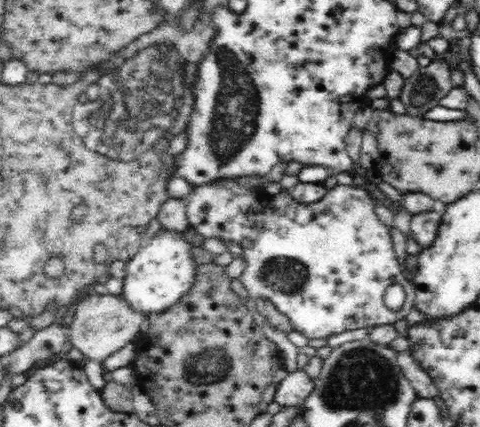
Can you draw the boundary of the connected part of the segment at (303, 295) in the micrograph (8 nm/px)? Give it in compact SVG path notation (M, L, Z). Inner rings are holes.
M219 180L214 184L204 184L200 186L198 191L188 201L189 223L190 227L201 233L207 238L221 237L227 242L228 249L234 255L245 254L247 256L247 269L241 275L240 280L245 285L249 295L253 298L264 297L269 299L283 314L293 322L295 330L302 333L309 340L313 338L329 338L332 335L341 333L347 328L358 328L363 326L376 326L384 323L393 323L405 316L411 309L417 306L417 292L415 292L414 284L411 284L403 275L401 266L395 256L395 247L393 246L393 237L391 236L390 227L387 227L377 215L375 211L375 201L369 196L365 189L355 187L354 185L339 185L333 189L329 189L325 196L317 202L311 204L299 204L291 198L288 192L282 191L275 196L264 196L262 193L253 194L251 189L245 189L232 180ZM391 283L400 283L406 292L406 300L400 309L393 311L383 303L383 295L386 287Z

